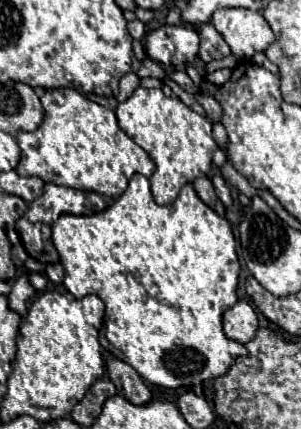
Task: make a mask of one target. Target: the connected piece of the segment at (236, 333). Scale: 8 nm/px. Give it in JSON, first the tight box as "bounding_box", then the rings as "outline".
{"bounding_box":[223,300,259,342],"outline":[[[239,300],[231,310],[223,316],[223,330],[229,338],[239,342],[249,342],[257,332],[259,320],[255,314],[255,308],[247,300]]]}

